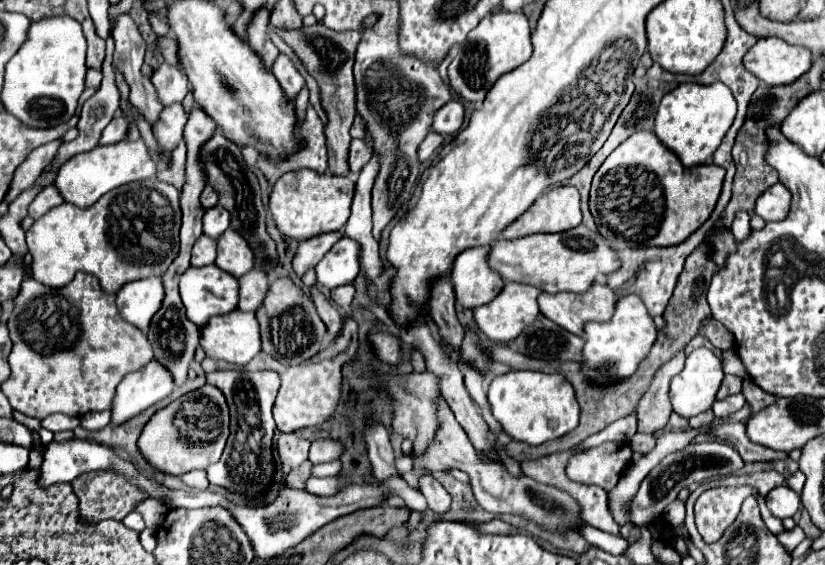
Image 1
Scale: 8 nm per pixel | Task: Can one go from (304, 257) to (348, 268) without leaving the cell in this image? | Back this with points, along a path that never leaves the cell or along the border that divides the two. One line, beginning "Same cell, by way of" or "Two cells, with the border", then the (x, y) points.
Two cells, with the border (315, 269), (316, 265), (322, 260), (322, 257), (324, 257), (324, 255), (327, 254), (327, 252), (343, 236)

